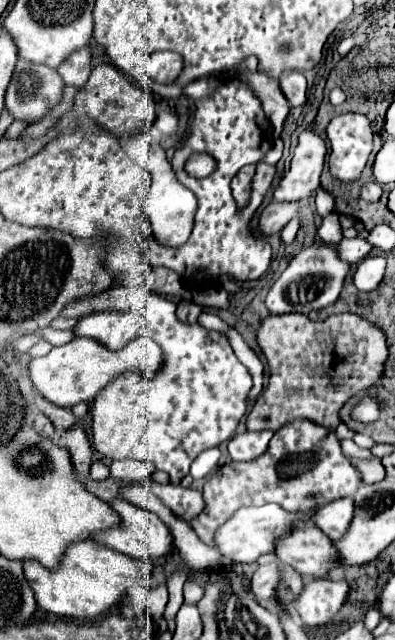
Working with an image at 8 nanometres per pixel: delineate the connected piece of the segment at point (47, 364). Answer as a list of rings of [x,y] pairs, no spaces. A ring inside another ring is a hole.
[[[145,335],[135,337],[131,343],[127,343],[117,351],[111,351],[109,347],[89,337],[75,337],[73,341],[61,347],[53,347],[47,355],[35,357],[29,365],[33,387],[39,391],[39,395],[43,395],[45,399],[49,399],[59,407],[73,407],[81,401],[93,401],[101,389],[105,389],[115,377],[123,375],[125,371],[135,371],[145,375],[147,379],[153,379],[161,367],[163,367],[161,347],[153,343],[151,337]]]

